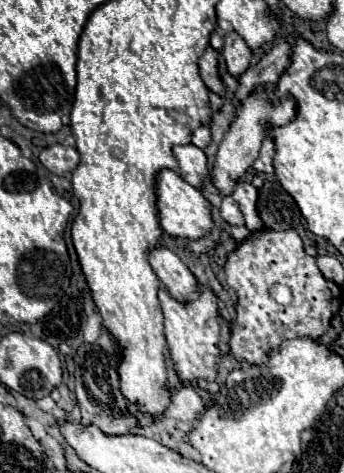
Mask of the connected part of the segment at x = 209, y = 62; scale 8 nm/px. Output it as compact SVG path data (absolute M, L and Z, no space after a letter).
M208 47L208 49L204 51L204 55L200 57L198 65L200 65L200 77L202 77L202 81L206 83L206 87L208 87L212 93L216 93L216 95L220 95L220 97L224 99L226 87L224 87L224 83L222 83L220 73L218 73L218 53L216 53L212 47Z

